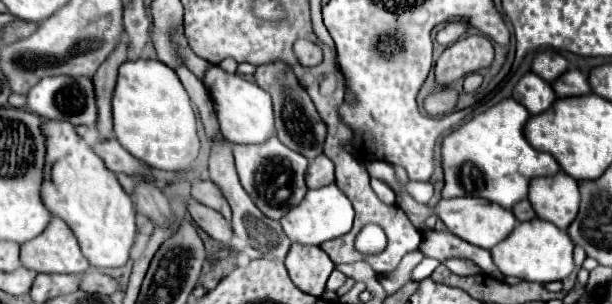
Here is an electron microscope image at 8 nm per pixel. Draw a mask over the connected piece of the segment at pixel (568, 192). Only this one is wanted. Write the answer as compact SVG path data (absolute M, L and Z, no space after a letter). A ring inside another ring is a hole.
M565 172L537 178L529 184L529 202L541 220L553 222L557 228L567 230L581 204L577 180Z

